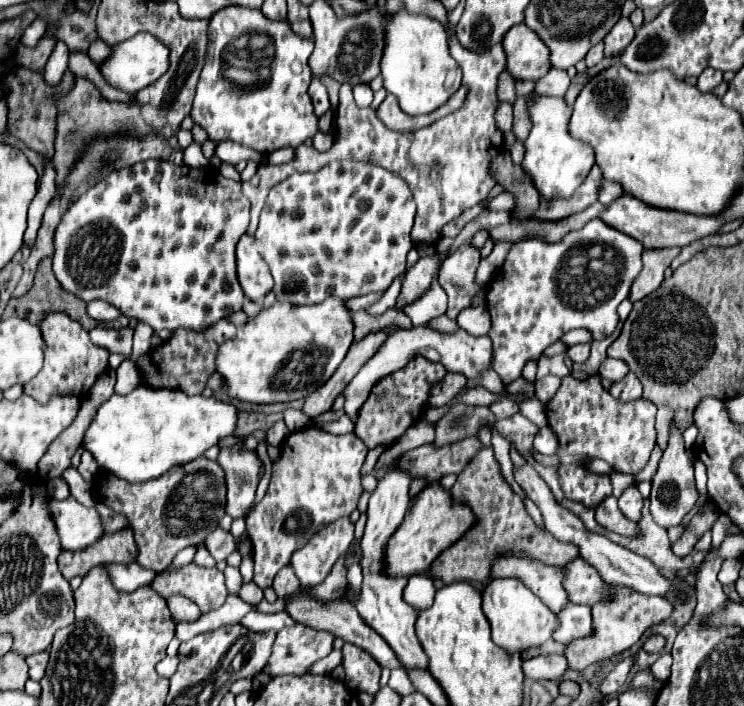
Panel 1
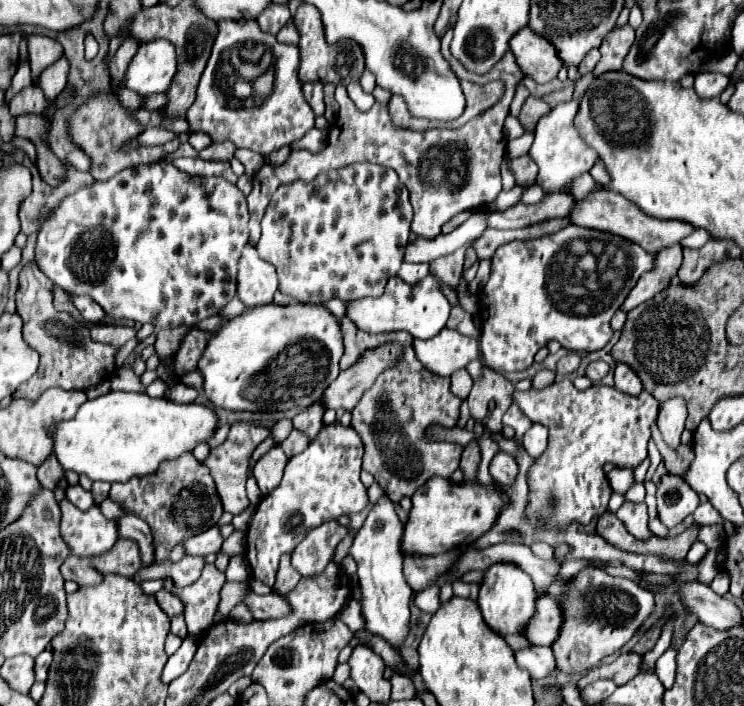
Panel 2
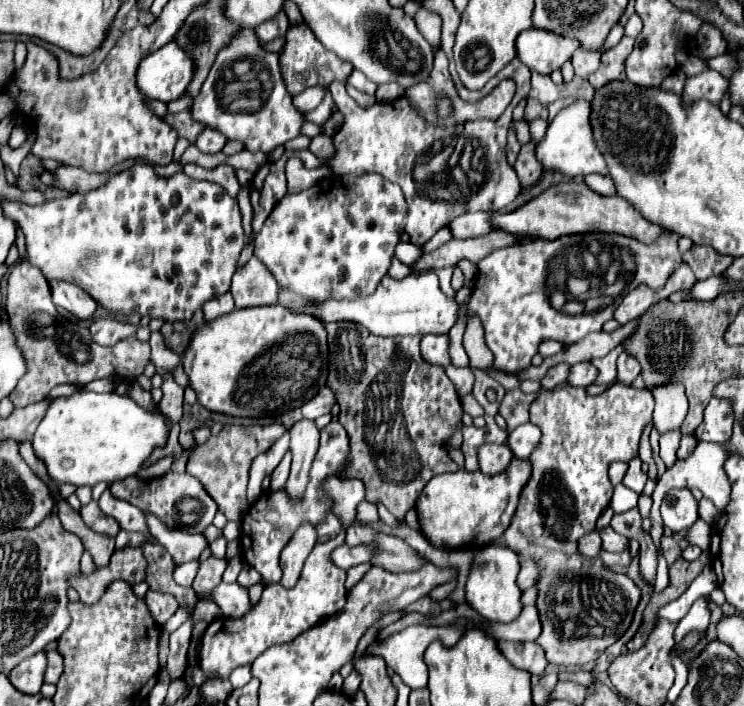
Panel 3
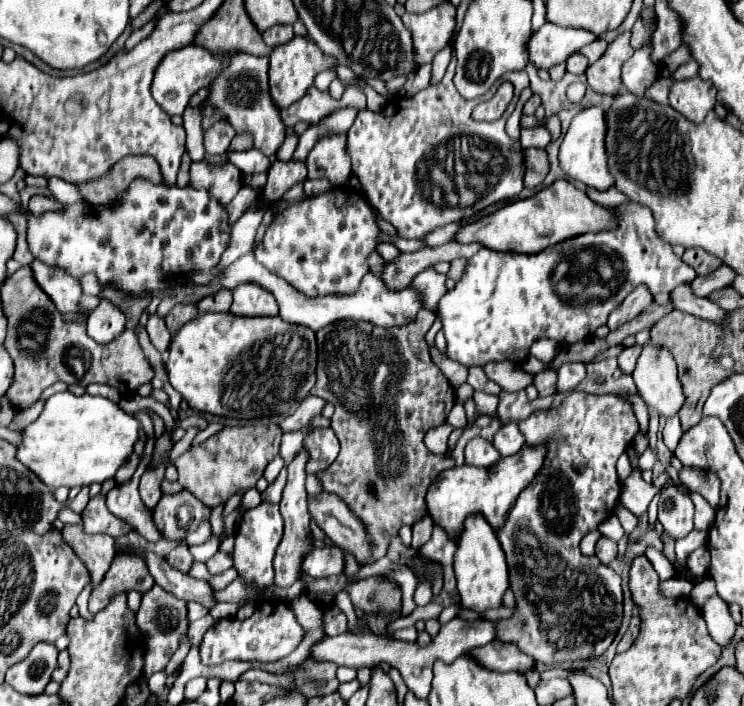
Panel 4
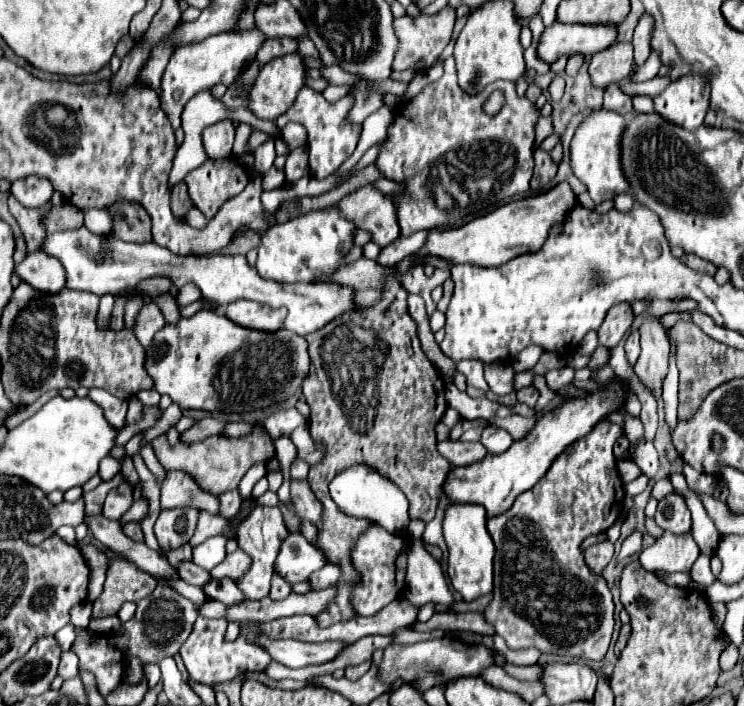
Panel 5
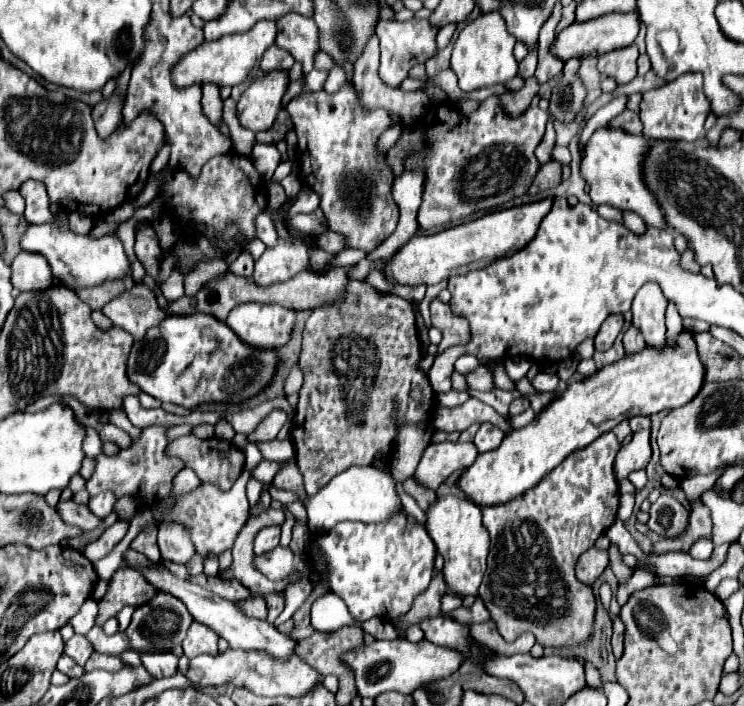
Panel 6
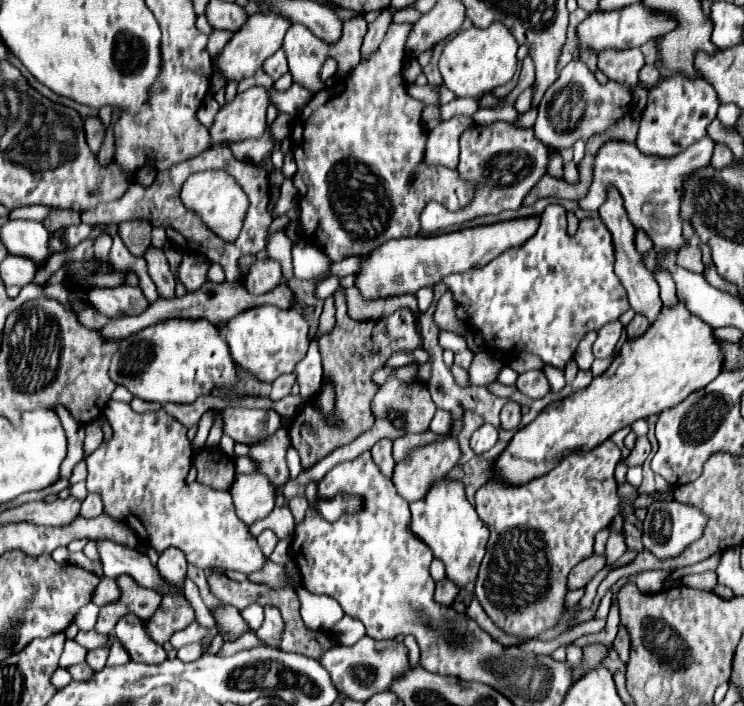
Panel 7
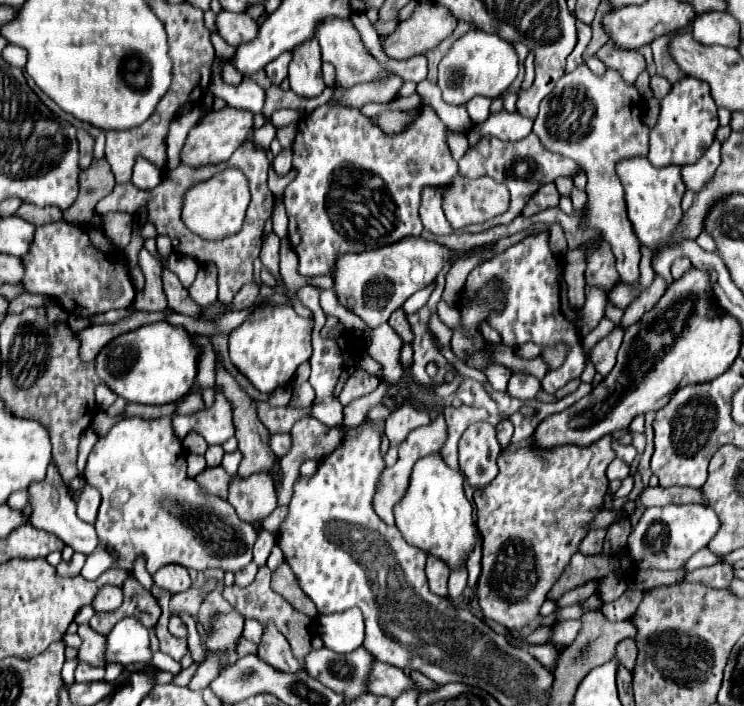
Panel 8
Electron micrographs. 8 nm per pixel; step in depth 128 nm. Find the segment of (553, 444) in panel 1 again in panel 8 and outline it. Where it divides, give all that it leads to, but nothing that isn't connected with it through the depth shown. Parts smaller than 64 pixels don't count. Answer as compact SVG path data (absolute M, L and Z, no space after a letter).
M476 422L468 426L464 432L458 454L460 454L460 470L466 474L468 482L474 488L482 488L488 484L496 472L496 458L500 454L500 444L496 440L496 428L488 422Z

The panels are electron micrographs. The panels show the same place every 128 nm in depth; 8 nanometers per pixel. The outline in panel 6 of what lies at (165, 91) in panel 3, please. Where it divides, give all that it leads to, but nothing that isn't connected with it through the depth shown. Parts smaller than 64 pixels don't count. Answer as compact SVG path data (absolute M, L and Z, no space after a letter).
M270 20L256 22L250 30L242 34L228 34L212 42L204 42L198 48L186 52L176 66L172 68L172 84L176 88L188 88L194 84L216 84L216 86L236 86L252 76L256 70L256 60L260 64L260 56L266 48L274 44L276 38L276 24Z

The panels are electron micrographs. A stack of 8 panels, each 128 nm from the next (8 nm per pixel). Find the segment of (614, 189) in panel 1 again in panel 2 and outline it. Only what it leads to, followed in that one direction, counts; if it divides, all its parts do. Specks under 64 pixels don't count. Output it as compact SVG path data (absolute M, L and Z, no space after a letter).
M590 174L580 176L580 180L576 180L576 184L570 188L570 192L576 196L576 200L586 200L592 192L598 192L598 190L604 190L604 186L598 186Z

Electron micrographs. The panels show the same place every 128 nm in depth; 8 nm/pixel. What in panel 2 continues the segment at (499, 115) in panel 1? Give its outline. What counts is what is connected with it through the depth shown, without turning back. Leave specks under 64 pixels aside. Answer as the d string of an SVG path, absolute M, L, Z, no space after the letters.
M508 116L508 118L506 118L504 130L506 130L506 136L508 136L508 138L518 138L518 136L524 134L524 130L522 130L518 118L514 118L514 116Z

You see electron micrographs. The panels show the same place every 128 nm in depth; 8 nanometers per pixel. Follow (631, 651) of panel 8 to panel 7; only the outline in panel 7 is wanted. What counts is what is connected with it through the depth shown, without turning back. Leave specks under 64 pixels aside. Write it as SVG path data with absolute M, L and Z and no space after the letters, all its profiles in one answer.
M622 624L618 626L618 634L616 634L616 638L614 638L612 644L614 644L620 660L626 662L628 660L628 652L630 652L630 636L628 636L628 632L626 632L626 628Z

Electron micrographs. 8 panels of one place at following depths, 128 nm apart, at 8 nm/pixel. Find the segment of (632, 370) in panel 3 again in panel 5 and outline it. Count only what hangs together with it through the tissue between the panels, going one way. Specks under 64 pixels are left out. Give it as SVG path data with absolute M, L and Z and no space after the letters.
M630 332L628 340L626 340L626 358L628 358L630 366L636 364L638 354L640 354L640 342L638 342L638 338L640 338L638 332Z

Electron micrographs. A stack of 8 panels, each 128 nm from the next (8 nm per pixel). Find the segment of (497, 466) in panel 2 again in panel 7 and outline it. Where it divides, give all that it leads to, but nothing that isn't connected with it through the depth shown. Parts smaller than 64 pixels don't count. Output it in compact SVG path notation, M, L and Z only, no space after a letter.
M454 436L446 438L444 442L428 444L396 464L392 482L404 500L420 500L428 494L432 484L446 478L448 472L458 466L460 456L462 452Z

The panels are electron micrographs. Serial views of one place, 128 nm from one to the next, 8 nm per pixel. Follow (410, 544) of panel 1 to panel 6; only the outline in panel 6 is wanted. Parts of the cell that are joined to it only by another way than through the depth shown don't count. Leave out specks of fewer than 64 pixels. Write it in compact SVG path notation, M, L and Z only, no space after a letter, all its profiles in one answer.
M690 330L680 334L676 348L666 346L662 352L644 348L636 356L624 356L596 374L570 384L564 394L554 398L554 402L536 416L538 420L510 432L500 448L478 454L476 462L462 472L458 488L478 506L494 506L518 498L534 488L572 450L588 446L622 420L636 414L652 416L664 408L680 408L688 404L700 392L702 380L704 366L698 360Z

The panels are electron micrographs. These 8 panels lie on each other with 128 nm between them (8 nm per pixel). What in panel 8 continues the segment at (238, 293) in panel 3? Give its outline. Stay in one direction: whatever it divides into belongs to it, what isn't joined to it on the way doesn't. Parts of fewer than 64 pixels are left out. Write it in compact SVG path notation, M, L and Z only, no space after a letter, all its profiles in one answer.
M292 306L258 308L238 328L230 332L230 360L232 364L258 388L270 394L278 386L290 384L296 368L312 356L312 322L300 318Z

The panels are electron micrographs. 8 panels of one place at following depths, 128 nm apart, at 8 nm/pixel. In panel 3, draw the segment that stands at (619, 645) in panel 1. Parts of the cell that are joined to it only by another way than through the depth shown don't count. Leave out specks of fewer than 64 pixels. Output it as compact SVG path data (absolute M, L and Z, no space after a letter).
M620 382L612 384L598 396L590 396L584 388L574 388L570 384L554 390L540 388L540 394L530 404L530 422L540 426L542 440L530 456L532 474L520 492L516 514L504 532L504 542L520 556L520 562L526 558L536 558L542 568L536 606L540 606L540 620L544 620L544 628L536 644L544 648L546 658L552 664L584 666L596 660L608 646L622 638L640 604L642 592L626 574L616 574L602 566L598 558L586 558L576 552L576 534L588 534L596 528L596 520L610 504L614 492L608 478L608 464L614 460L630 462L638 456L640 438L646 424L652 422L652 412L654 396L648 388L638 390Z

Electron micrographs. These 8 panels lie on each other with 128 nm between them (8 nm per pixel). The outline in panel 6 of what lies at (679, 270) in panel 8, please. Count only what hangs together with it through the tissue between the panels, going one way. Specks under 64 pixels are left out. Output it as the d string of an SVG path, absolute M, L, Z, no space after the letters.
M686 250L684 254L682 254L682 258L680 258L680 266L684 268L684 270L688 270L688 272L700 272L700 264L696 264L696 260L694 260L694 256L692 256L692 250Z

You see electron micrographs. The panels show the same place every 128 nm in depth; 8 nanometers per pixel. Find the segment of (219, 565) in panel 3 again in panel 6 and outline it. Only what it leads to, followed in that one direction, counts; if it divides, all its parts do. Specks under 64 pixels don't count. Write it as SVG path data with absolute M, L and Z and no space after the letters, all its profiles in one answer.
M266 510L258 516L252 516L250 522L246 522L246 526L240 530L236 542L234 542L234 548L232 548L232 554L234 554L234 560L232 560L232 566L226 568L222 572L222 578L230 580L230 578L236 578L240 580L252 594L268 594L272 590L278 590L282 592L284 586L290 582L290 580L284 580L280 584L272 584L268 578L262 576L262 572L254 566L254 552L252 552L252 536L264 528L264 526L270 526L270 524L282 524L284 522L284 512L282 510Z

